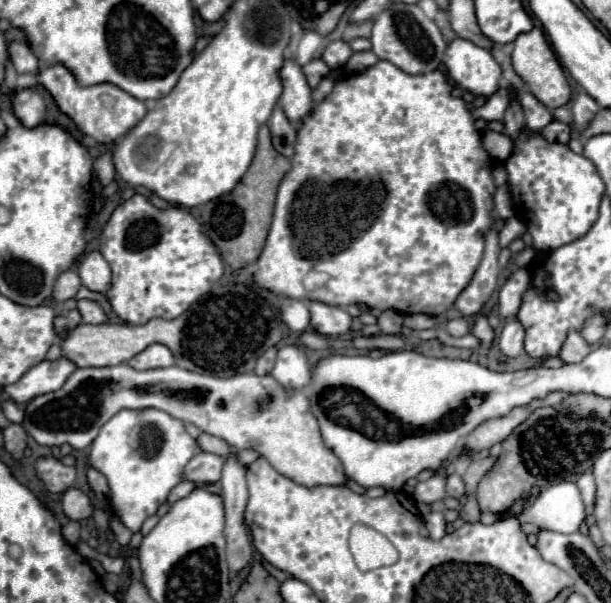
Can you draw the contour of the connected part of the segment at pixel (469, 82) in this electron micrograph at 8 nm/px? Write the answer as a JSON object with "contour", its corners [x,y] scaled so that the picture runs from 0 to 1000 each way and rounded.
{"contour":[[[745,65],[732,78],[732,118],[748,144],[800,164],[820,144],[820,111],[797,81],[764,65]]]}

